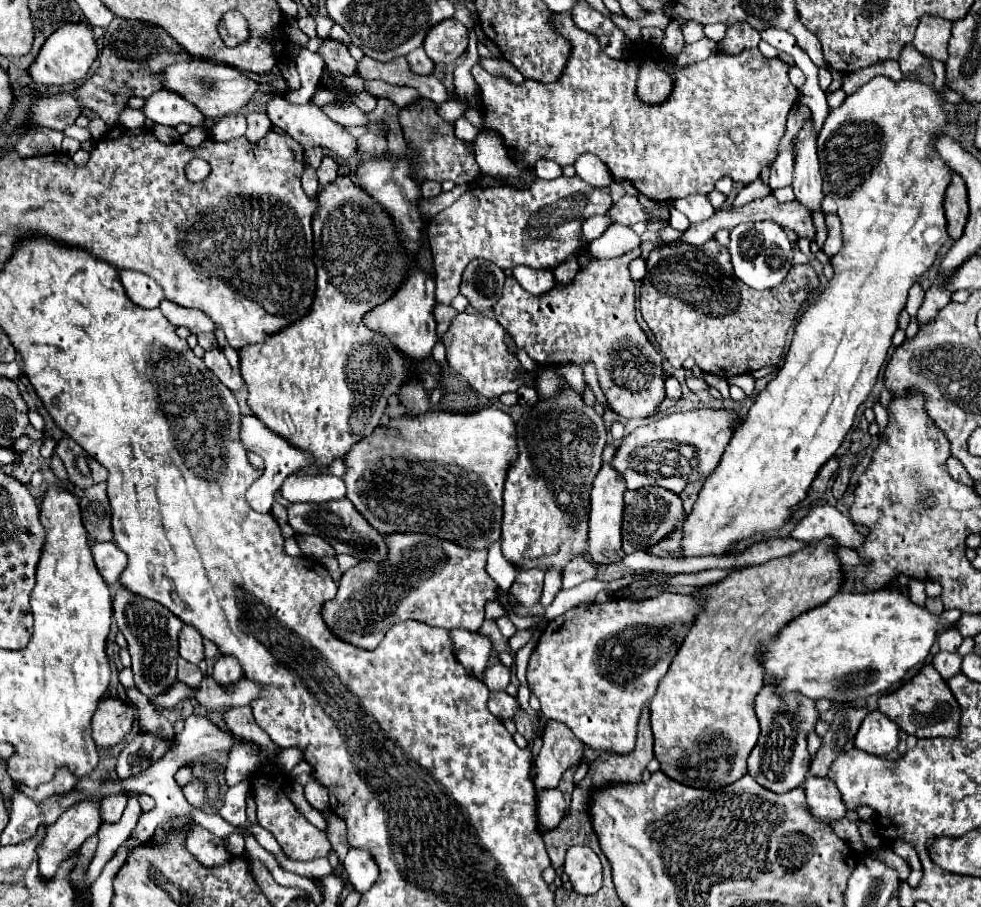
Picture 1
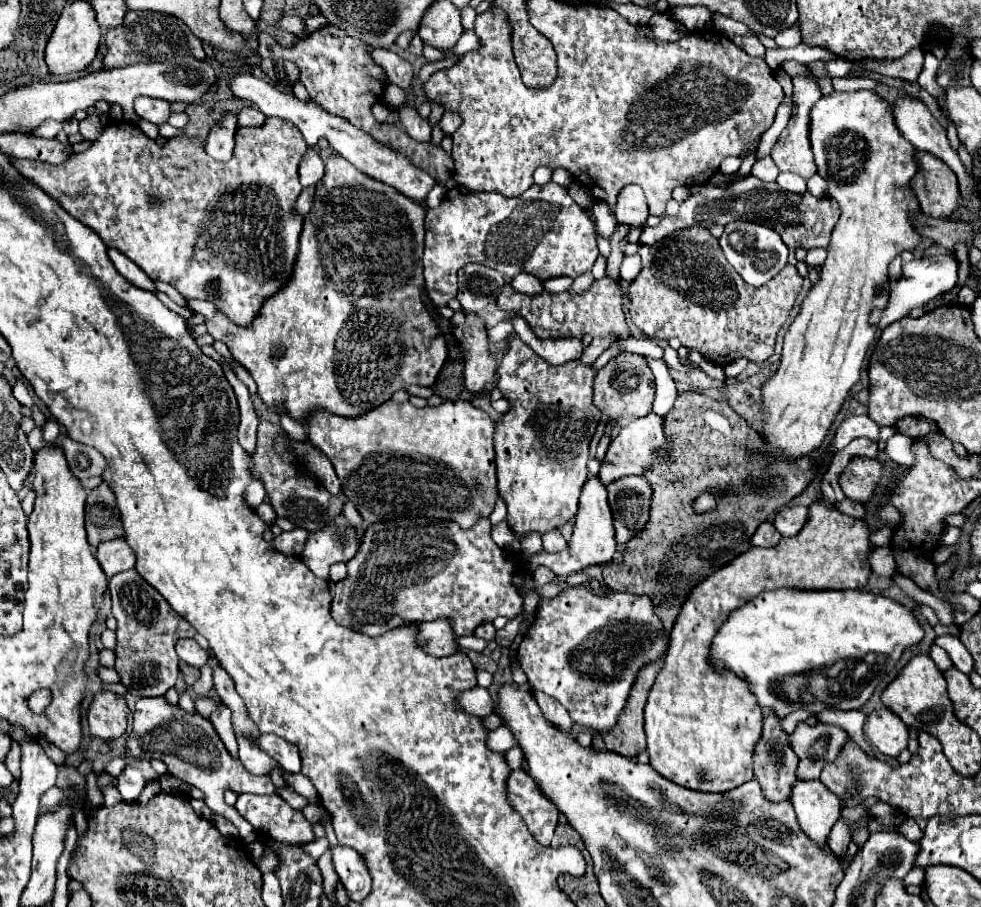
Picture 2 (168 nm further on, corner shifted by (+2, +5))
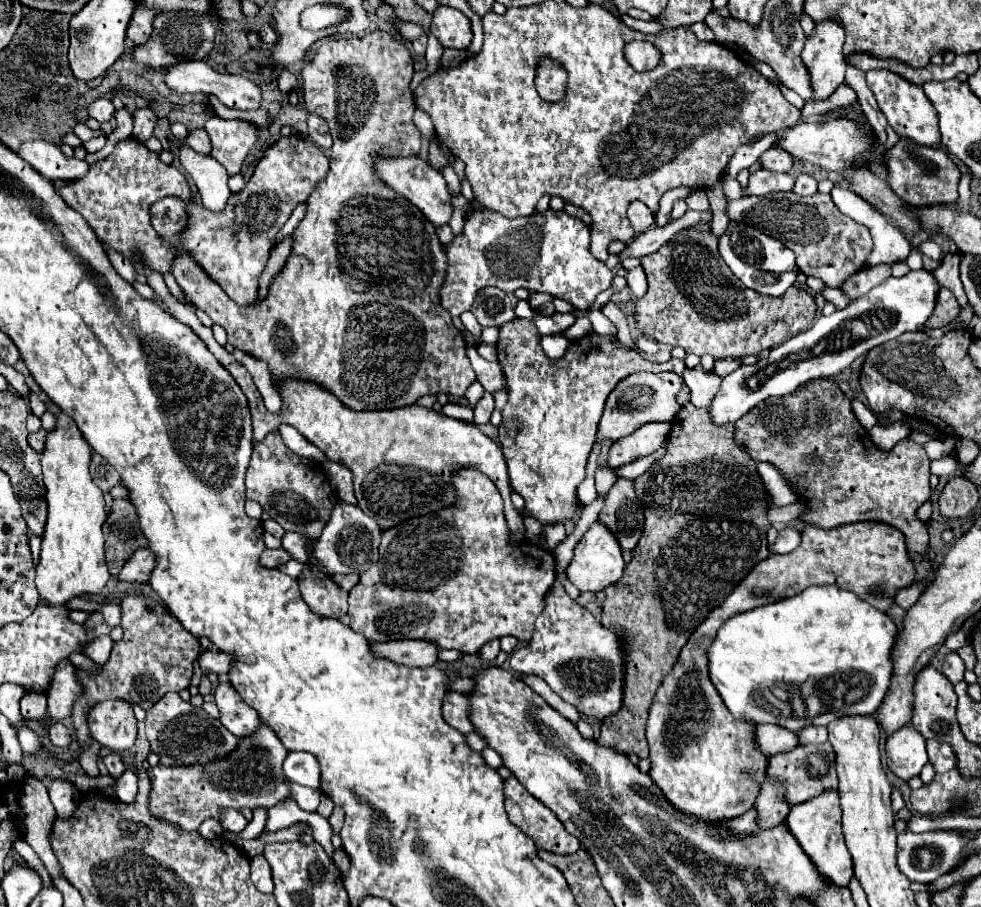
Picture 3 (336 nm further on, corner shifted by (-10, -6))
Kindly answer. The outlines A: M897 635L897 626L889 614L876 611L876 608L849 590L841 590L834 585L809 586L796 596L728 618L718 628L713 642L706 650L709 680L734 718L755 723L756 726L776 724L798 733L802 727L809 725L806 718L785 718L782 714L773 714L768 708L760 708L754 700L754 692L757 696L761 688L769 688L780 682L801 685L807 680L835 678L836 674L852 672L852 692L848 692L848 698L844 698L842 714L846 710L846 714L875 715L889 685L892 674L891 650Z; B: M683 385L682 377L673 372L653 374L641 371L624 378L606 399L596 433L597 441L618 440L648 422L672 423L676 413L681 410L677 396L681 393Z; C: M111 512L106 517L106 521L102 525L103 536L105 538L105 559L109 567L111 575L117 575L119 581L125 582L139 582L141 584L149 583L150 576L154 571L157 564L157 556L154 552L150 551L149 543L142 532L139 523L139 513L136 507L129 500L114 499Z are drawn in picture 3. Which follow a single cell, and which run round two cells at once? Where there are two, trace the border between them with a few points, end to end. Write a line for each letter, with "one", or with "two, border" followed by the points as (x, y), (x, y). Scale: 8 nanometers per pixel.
A: one
B: one
C: two, border (148, 547), (140, 547), (116, 574)

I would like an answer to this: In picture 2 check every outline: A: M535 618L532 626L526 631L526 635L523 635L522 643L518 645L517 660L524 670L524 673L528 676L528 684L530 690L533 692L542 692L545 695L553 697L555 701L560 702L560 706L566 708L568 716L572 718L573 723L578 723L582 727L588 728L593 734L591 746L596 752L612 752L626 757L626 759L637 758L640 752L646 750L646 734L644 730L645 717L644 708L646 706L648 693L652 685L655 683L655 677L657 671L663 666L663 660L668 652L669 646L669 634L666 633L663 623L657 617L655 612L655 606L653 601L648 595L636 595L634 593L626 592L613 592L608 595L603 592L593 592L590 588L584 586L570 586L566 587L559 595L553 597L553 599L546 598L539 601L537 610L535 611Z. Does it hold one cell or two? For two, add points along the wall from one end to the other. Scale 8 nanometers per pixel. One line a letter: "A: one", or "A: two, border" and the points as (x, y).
A: two, border (662, 662), (649, 663), (635, 677), (615, 726), (610, 731), (592, 733)

